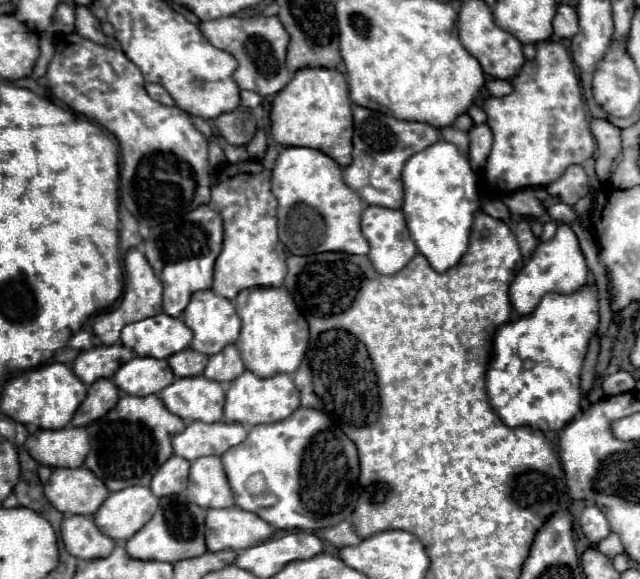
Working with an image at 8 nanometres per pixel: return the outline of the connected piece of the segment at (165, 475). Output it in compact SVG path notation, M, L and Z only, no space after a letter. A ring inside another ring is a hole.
M172 456L170 460L166 460L150 482L150 490L154 492L154 496L162 498L184 492L184 488L188 486L188 468L190 462L180 456Z

